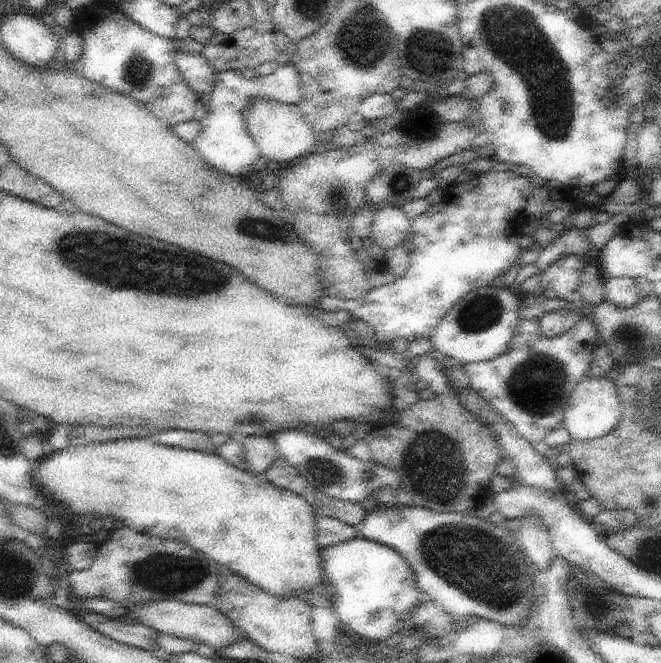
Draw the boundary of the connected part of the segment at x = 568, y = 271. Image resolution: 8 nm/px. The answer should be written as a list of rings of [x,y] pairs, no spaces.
[[[591,248],[585,256],[561,256],[545,272],[541,272],[543,288],[557,292],[561,300],[571,302],[577,308],[575,314],[565,314],[565,318],[541,318],[541,334],[545,338],[563,336],[581,316],[591,318],[591,306],[581,298],[579,284],[589,258],[595,254],[595,248]]]

